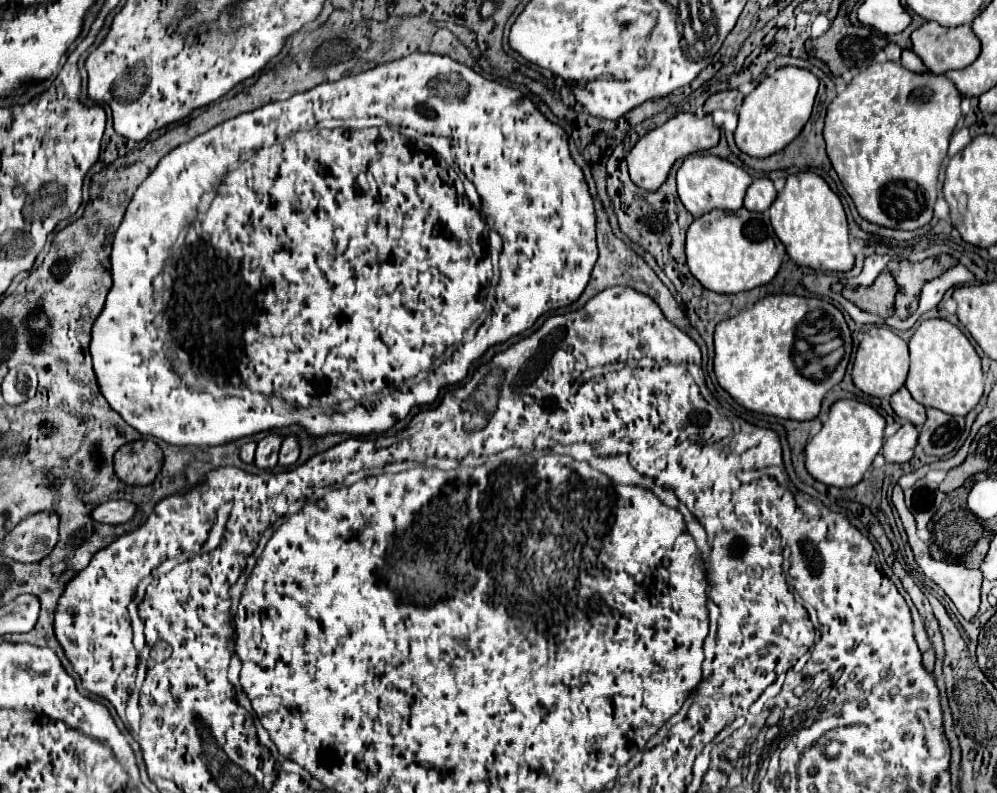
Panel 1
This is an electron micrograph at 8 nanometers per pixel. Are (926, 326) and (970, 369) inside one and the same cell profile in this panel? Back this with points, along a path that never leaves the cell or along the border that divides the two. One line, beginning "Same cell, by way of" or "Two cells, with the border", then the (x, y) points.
Same cell, by way of (955, 352)

